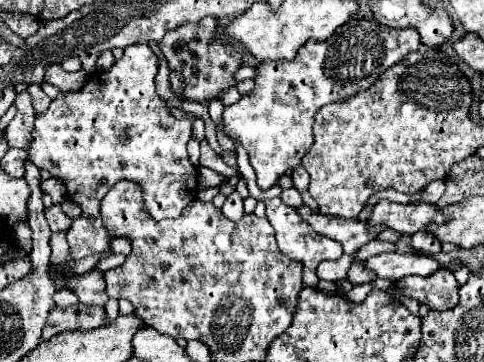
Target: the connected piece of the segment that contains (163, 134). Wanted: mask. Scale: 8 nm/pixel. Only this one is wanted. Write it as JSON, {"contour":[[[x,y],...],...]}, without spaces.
{"contour":[[[130,45],[124,49],[124,57],[118,59],[108,71],[96,71],[98,77],[88,79],[80,91],[60,93],[48,107],[44,115],[36,117],[36,127],[32,131],[30,159],[39,169],[50,171],[58,177],[68,191],[68,199],[80,205],[82,213],[72,221],[68,229],[70,257],[74,261],[98,255],[109,249],[113,237],[104,231],[100,223],[100,197],[102,189],[110,189],[120,179],[130,179],[142,185],[146,195],[146,209],[154,219],[176,219],[182,209],[194,201],[194,191],[198,187],[198,169],[190,163],[186,153],[186,143],[192,133],[190,119],[176,119],[166,109],[166,101],[156,93],[156,69],[158,59],[148,45]]]}

